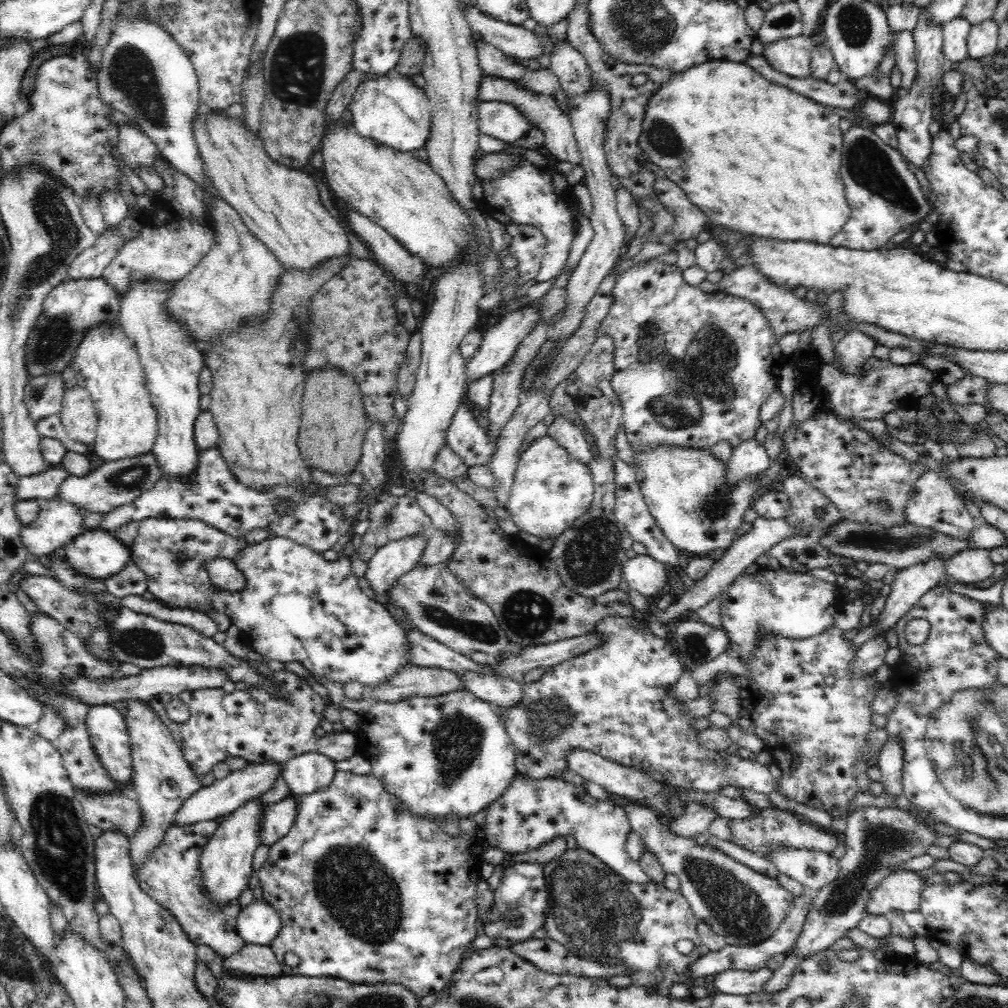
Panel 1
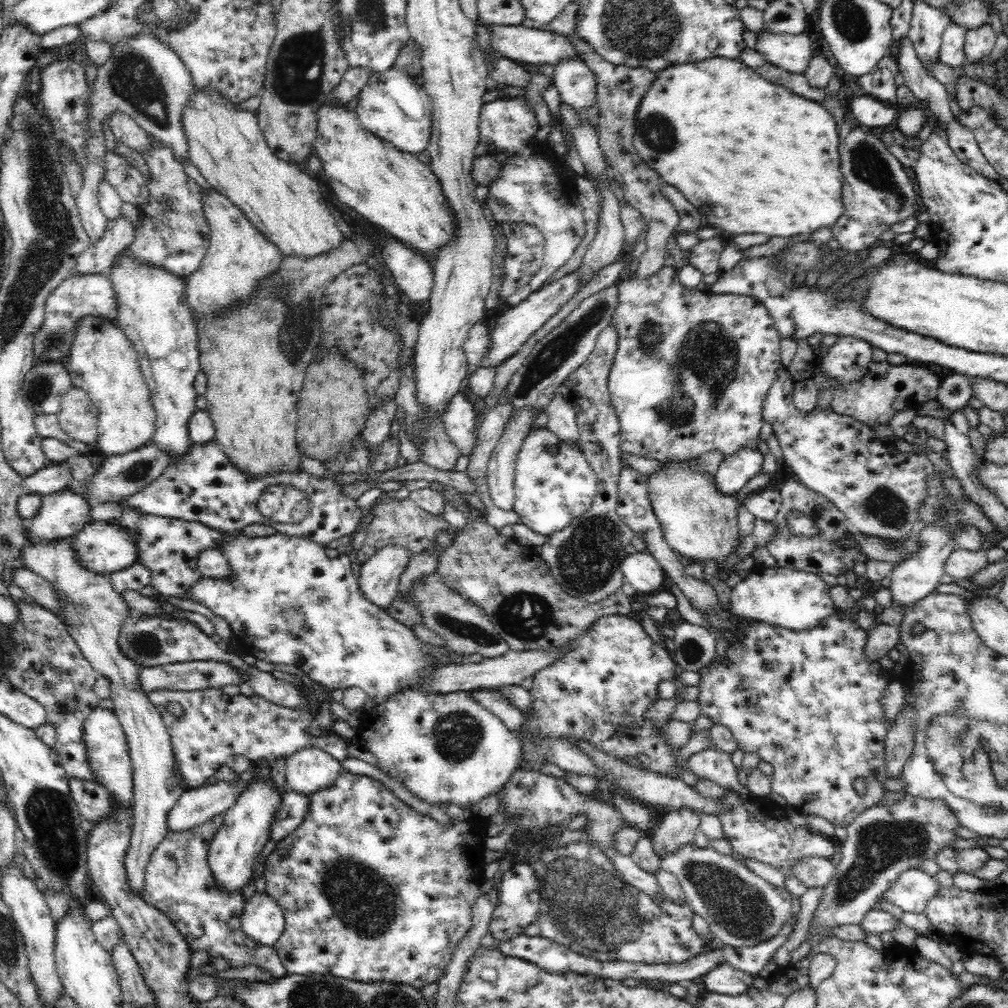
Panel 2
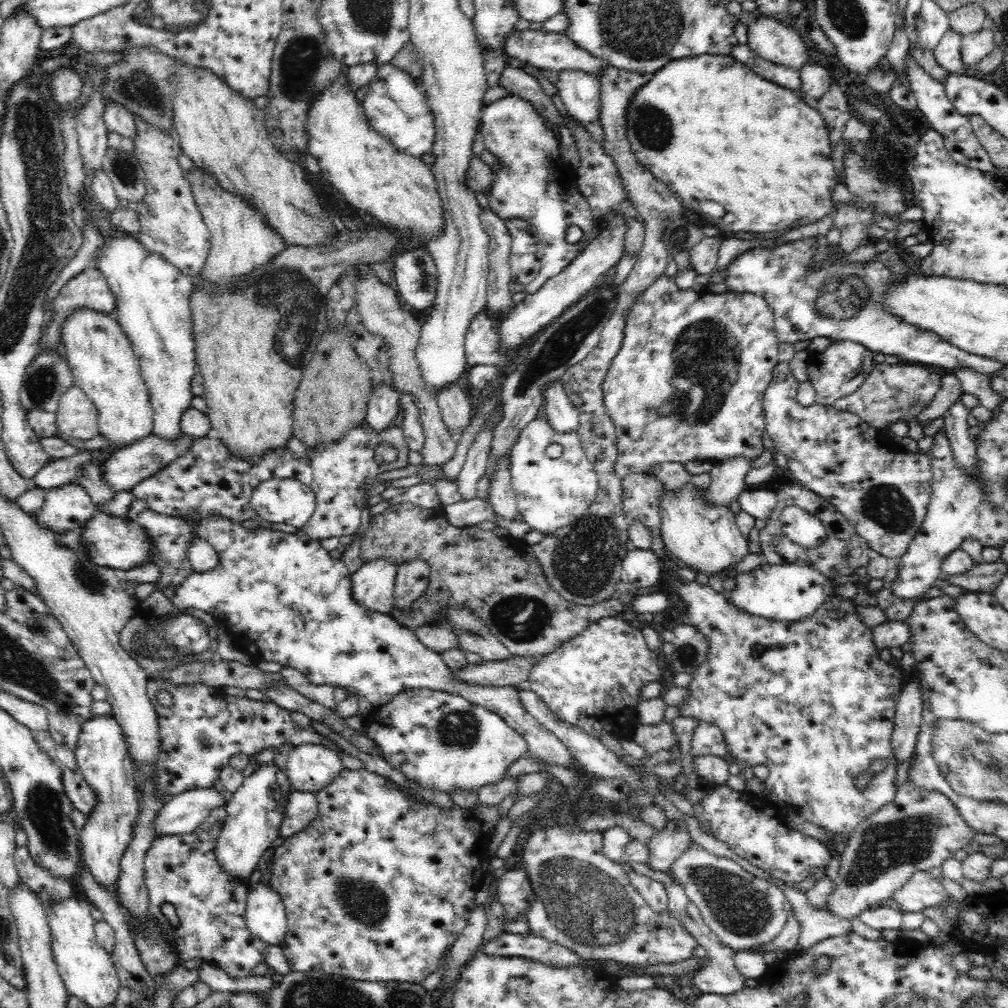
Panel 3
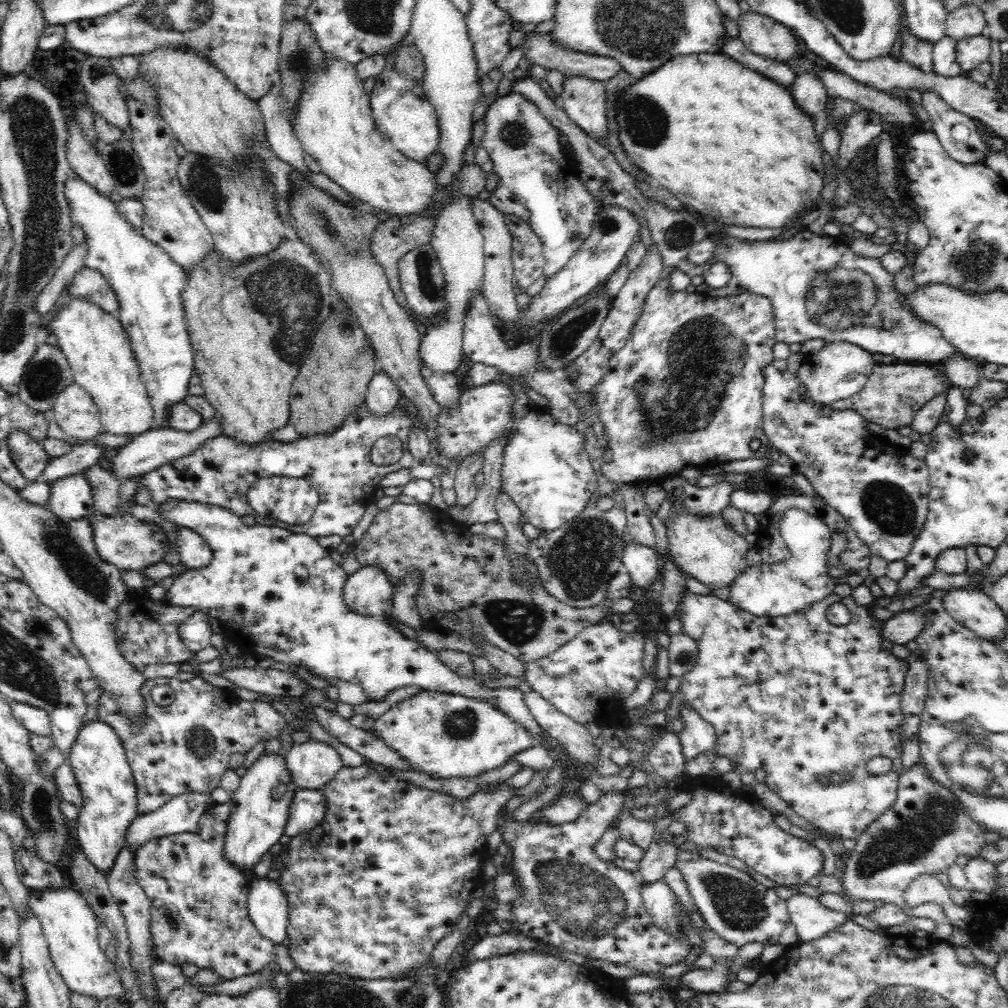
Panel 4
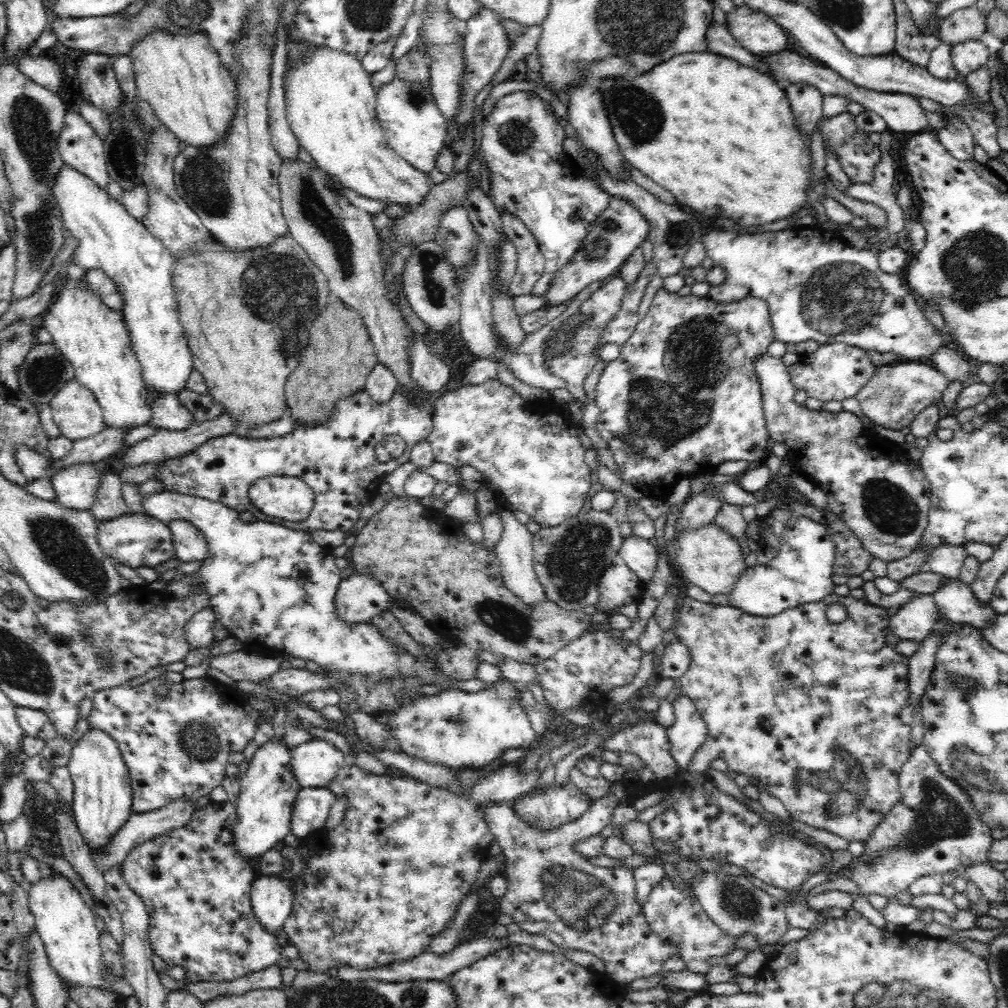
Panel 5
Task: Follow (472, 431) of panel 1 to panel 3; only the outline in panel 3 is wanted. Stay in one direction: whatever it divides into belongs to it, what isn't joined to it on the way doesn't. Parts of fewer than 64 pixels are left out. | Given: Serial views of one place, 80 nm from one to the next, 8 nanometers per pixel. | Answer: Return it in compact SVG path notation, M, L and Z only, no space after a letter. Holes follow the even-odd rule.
M448 382L440 390L436 390L436 402L440 407L444 425L458 441L463 431L471 422L472 410L468 403L468 395L464 393L461 382Z

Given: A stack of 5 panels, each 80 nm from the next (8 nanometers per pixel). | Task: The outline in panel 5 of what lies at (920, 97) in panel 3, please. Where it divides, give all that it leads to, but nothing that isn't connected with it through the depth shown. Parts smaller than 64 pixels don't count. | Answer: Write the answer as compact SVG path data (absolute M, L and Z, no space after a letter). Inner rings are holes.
M962 117L948 118L948 125L938 131L937 137L954 158L961 161L974 159L974 135Z

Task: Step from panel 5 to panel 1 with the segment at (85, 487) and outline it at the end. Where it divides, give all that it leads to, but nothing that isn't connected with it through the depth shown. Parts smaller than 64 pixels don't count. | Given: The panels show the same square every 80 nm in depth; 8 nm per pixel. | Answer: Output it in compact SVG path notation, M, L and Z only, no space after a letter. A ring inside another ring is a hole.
M57 496L46 498L38 516L21 532L22 542L31 554L31 560L44 559L44 554L52 554L82 534L84 519L83 512L71 502Z

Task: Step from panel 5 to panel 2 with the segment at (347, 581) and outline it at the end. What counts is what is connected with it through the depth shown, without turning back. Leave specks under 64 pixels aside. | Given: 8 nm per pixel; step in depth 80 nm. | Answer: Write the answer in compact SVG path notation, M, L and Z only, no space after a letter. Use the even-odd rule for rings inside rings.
M385 546L367 562L361 564L358 577L358 589L372 605L388 610L396 598L398 580L411 558L404 547Z

